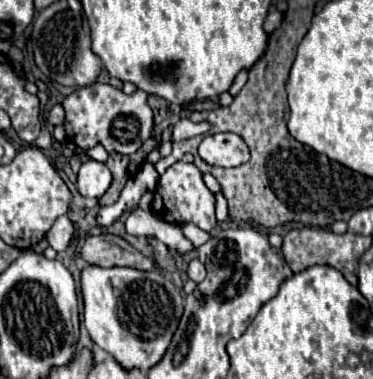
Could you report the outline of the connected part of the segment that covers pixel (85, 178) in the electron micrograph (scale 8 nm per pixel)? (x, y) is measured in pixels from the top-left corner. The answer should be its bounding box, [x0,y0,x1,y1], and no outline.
[75,158,111,198]

